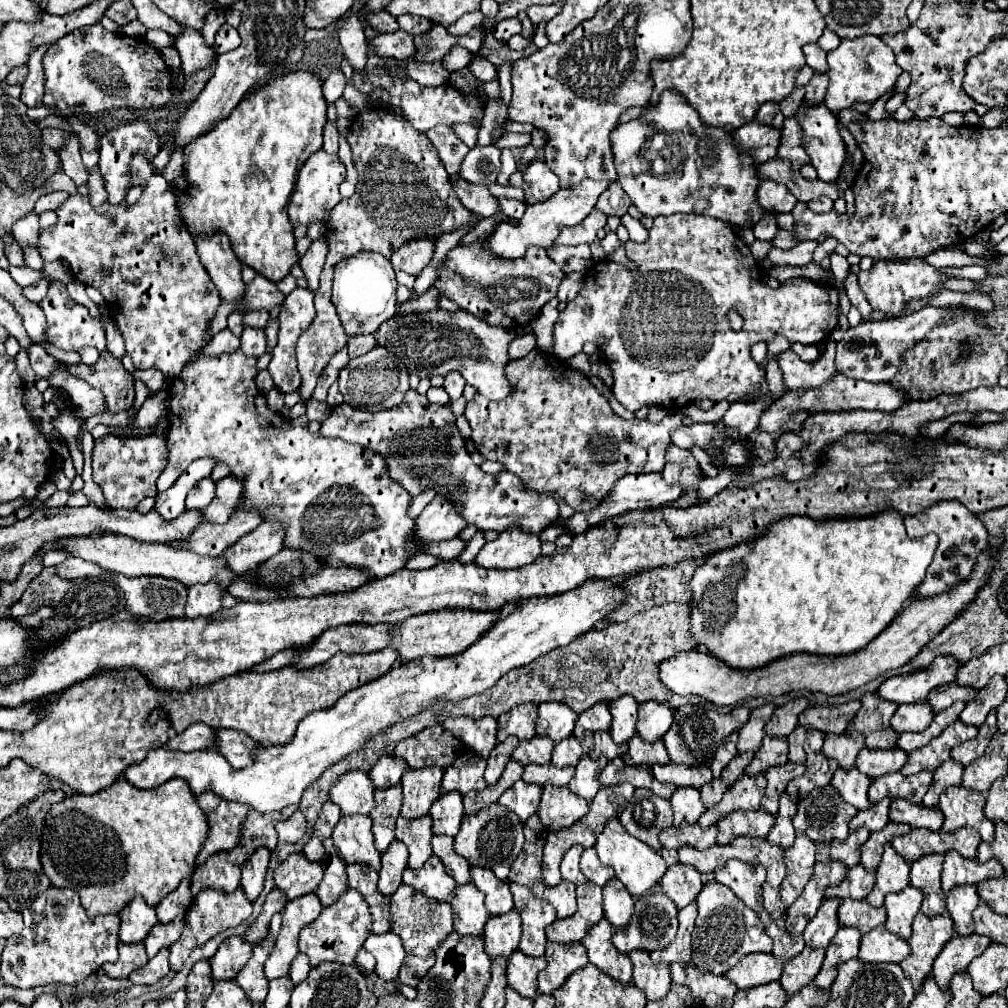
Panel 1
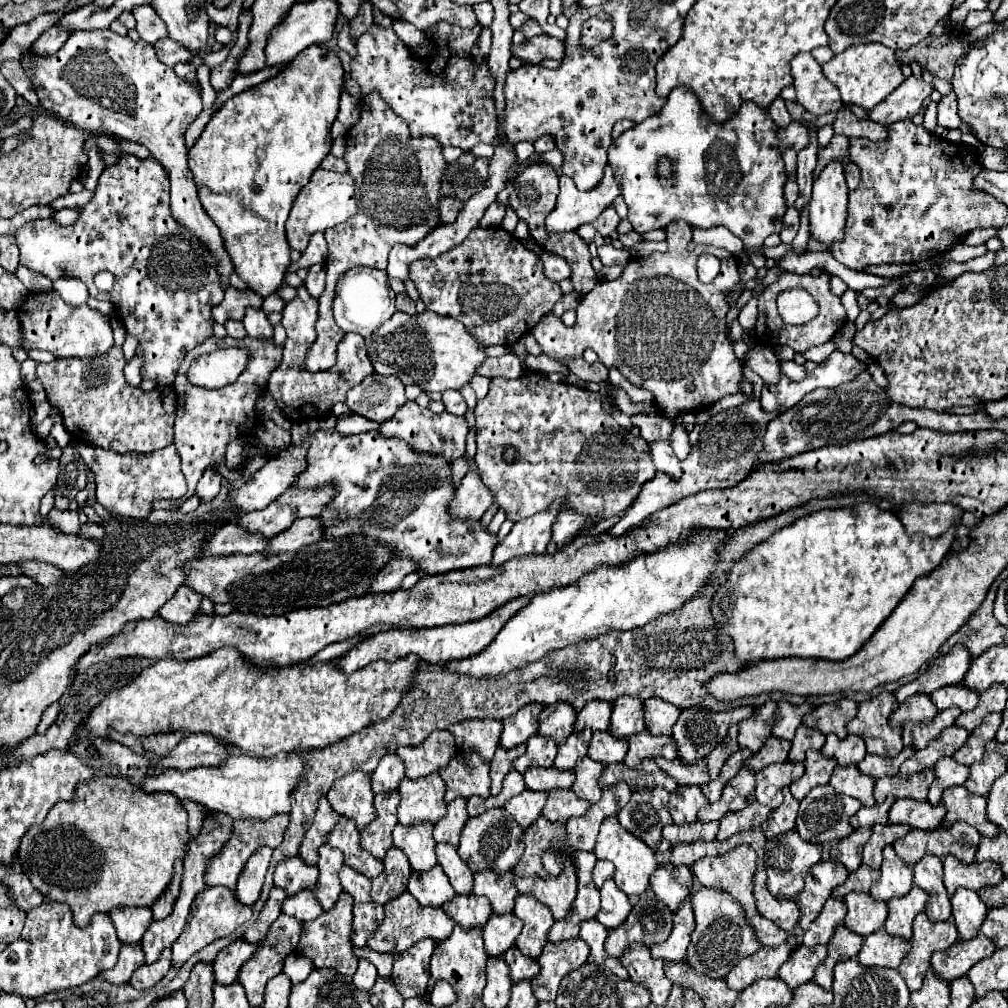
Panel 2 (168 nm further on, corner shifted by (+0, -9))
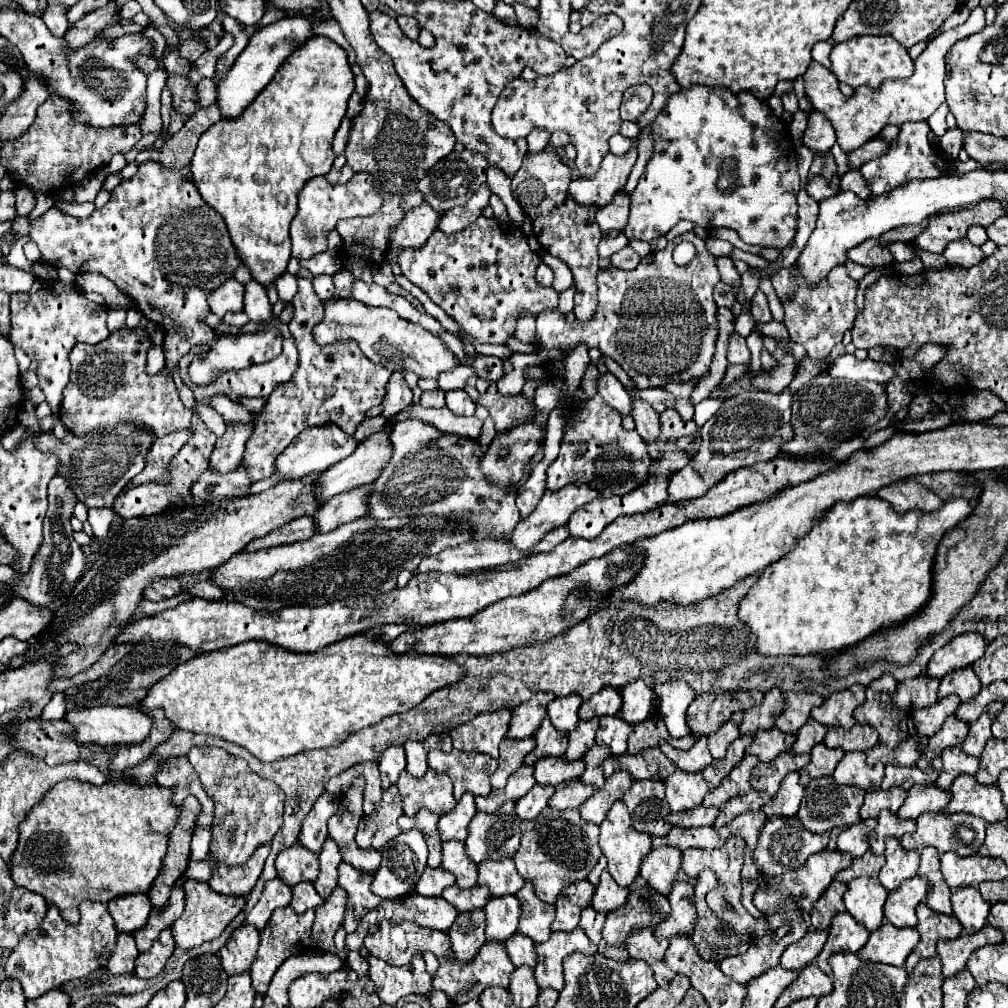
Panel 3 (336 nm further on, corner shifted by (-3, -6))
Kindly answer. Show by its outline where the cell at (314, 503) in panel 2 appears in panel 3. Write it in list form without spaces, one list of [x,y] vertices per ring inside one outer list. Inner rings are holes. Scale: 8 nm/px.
[[[385,424],[383,430],[371,434],[369,438],[365,438],[351,456],[343,458],[341,462],[337,462],[335,466],[331,466],[329,470],[325,470],[321,474],[321,482],[319,482],[319,488],[321,488],[321,494],[319,494],[319,502],[327,502],[329,498],[333,498],[335,494],[341,494],[345,490],[351,490],[351,488],[357,488],[357,486],[363,486],[363,484],[371,484],[375,482],[375,478],[379,478],[379,474],[383,472],[383,466],[391,460],[391,428],[393,424]]]

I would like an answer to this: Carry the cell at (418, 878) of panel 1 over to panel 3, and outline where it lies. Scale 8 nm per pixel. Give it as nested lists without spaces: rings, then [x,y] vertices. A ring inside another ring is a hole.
[[[429,868],[423,870],[419,882],[417,882],[417,892],[421,896],[441,896],[441,892],[447,886],[455,884],[455,876],[451,872],[447,872],[445,868]]]

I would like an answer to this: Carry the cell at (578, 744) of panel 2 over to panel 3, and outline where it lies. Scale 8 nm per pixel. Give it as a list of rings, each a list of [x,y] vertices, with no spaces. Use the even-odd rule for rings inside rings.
[[[599,718],[581,720],[573,732],[567,734],[569,746],[565,752],[565,760],[579,760],[583,754],[595,744],[595,732],[599,728]]]

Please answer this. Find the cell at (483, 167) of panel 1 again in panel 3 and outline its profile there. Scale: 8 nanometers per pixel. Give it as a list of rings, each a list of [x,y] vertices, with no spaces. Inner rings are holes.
[[[453,150],[447,158],[439,160],[423,180],[417,182],[417,188],[423,194],[423,200],[433,210],[439,210],[439,214],[443,214],[453,206],[465,204],[485,180],[487,180],[487,160],[483,154],[471,152],[471,150],[461,150],[461,152]]]

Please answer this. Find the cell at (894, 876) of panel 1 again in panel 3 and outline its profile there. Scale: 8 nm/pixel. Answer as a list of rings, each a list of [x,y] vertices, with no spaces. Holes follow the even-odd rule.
[[[887,838],[885,842],[887,862],[879,870],[879,882],[885,890],[895,890],[903,880],[913,878],[919,870],[919,852],[905,850],[897,838]]]

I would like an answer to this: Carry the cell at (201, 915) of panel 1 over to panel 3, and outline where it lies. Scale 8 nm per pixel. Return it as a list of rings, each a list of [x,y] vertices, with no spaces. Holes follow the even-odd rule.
[[[185,880],[183,884],[185,890],[185,910],[181,914],[181,918],[175,920],[175,924],[171,926],[175,944],[183,950],[187,948],[195,948],[201,946],[203,942],[215,940],[219,938],[219,934],[225,930],[225,926],[243,910],[245,906],[245,898],[243,896],[223,896],[217,894],[209,888],[207,882],[195,882],[195,880]]]

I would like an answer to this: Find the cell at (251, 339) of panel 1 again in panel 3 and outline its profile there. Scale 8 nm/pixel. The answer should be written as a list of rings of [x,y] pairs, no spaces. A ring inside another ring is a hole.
[[[255,280],[245,284],[245,308],[243,310],[249,316],[249,320],[257,324],[265,324],[273,316],[265,288]]]

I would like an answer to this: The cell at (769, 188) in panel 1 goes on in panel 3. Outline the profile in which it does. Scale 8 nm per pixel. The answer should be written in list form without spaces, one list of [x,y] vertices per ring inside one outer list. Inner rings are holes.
[[[815,176],[807,182],[807,192],[811,198],[815,198],[817,202],[823,200],[823,198],[829,198],[829,194],[839,194],[839,188],[831,188],[827,180],[823,180],[821,176]]]

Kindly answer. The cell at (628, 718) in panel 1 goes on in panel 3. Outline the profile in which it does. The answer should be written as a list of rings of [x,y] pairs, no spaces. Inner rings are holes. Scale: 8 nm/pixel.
[[[629,682],[621,690],[623,696],[623,706],[619,716],[629,722],[629,724],[639,724],[647,720],[655,708],[655,694],[653,690],[643,682]]]

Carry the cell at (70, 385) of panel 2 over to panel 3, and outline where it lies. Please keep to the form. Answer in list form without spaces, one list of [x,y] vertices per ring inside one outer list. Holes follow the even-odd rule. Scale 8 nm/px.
[[[143,318],[135,328],[123,326],[95,346],[79,344],[71,350],[71,380],[63,390],[59,410],[59,416],[69,432],[83,436],[89,430],[113,430],[119,420],[125,420],[145,426],[155,438],[161,438],[169,432],[191,426],[193,412],[183,406],[171,374],[161,370],[159,374],[149,376],[145,370],[147,348],[151,346],[147,326],[149,320]]]

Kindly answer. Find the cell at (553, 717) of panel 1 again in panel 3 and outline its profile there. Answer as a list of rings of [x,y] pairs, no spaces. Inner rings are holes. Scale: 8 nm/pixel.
[[[571,694],[571,696],[565,696],[565,698],[555,698],[551,704],[549,704],[549,718],[553,722],[553,726],[561,732],[571,732],[577,722],[579,722],[579,706],[581,706],[581,698],[577,694]]]

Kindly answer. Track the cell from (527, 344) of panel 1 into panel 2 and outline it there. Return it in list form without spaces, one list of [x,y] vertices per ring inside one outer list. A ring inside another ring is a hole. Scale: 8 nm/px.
[[[514,353],[502,355],[502,357],[488,357],[478,375],[486,375],[486,377],[506,377],[506,379],[516,379],[522,375],[522,363]]]

